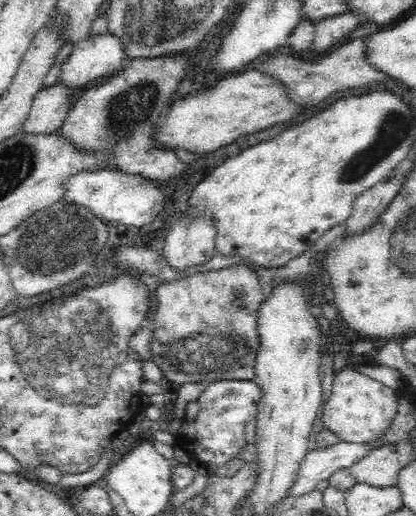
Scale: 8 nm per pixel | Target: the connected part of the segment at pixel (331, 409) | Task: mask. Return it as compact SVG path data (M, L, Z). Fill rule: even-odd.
M345 367L334 375L331 393L321 410L324 429L331 431L340 441L353 444L375 442L385 431L398 407L397 391L379 381L361 375L355 368Z

